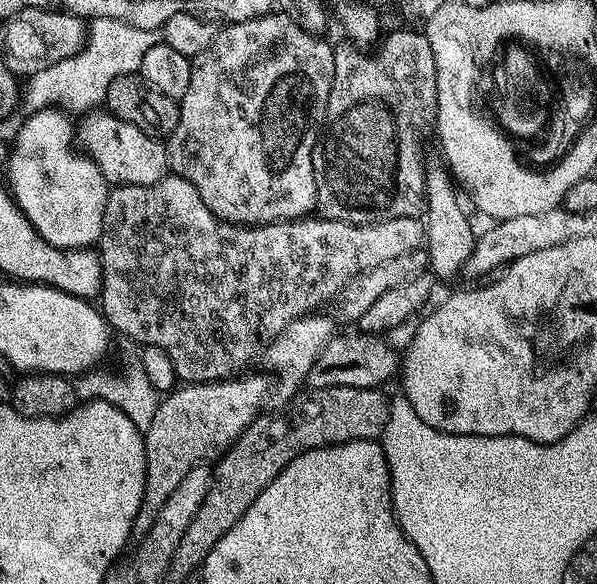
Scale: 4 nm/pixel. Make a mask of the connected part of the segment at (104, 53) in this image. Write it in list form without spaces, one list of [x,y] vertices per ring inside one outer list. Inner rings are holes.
[[[113,18],[92,19],[87,29],[87,41],[77,54],[45,70],[30,73],[28,80],[31,81],[22,89],[18,111],[29,117],[52,106],[68,114],[86,114],[98,109],[107,99],[109,82],[113,82],[113,78],[136,75],[141,58],[145,58],[145,53],[160,40],[160,33],[154,28],[129,26]]]

